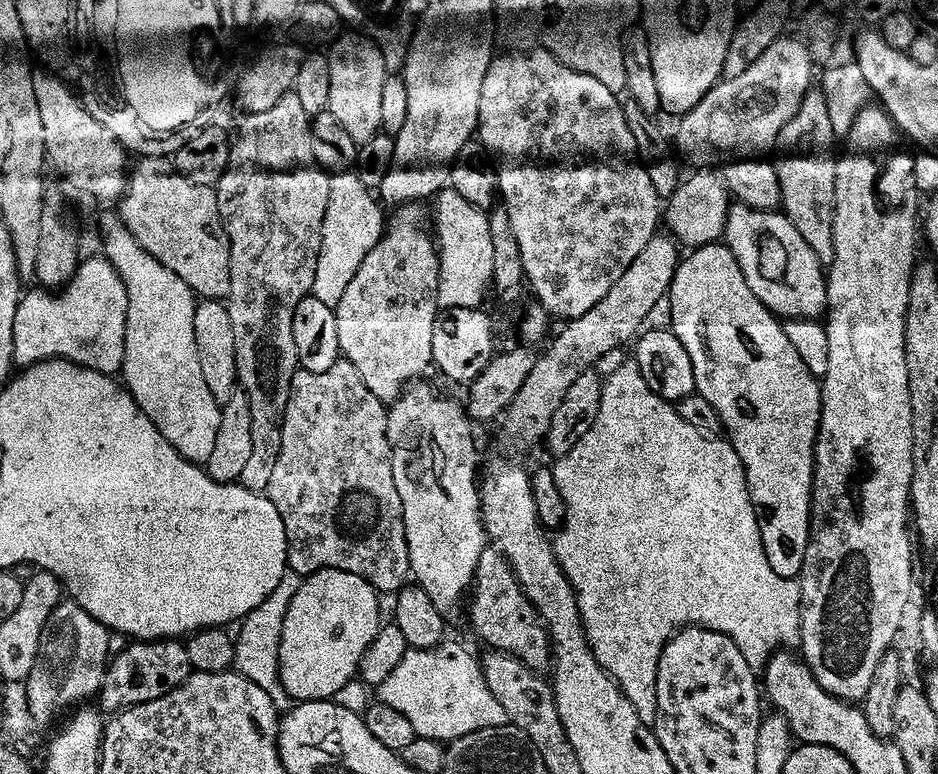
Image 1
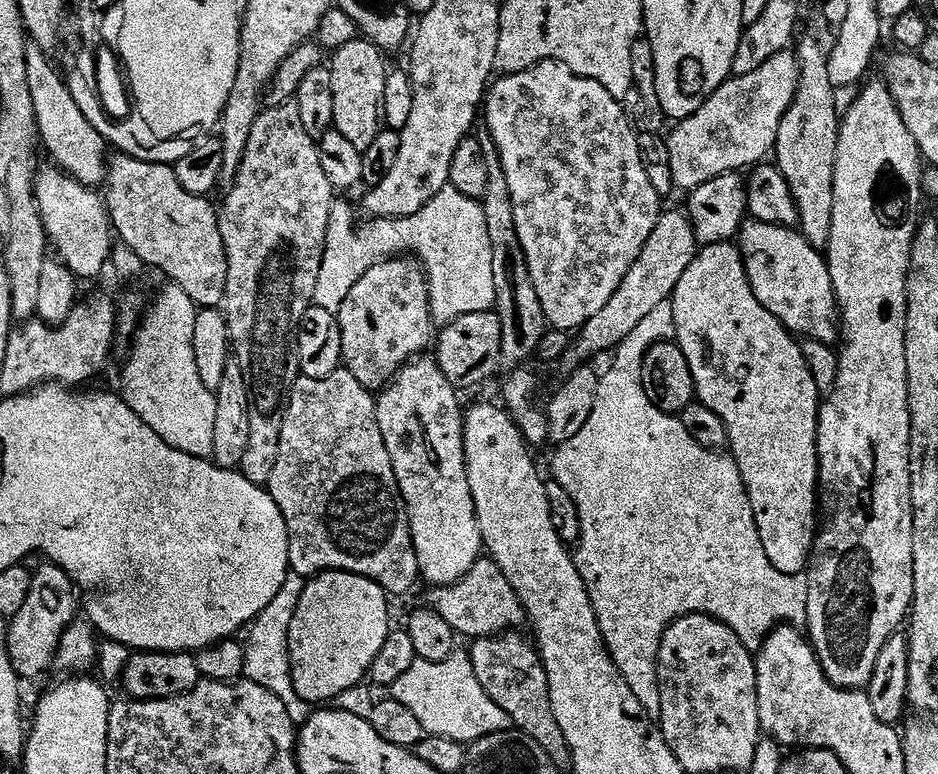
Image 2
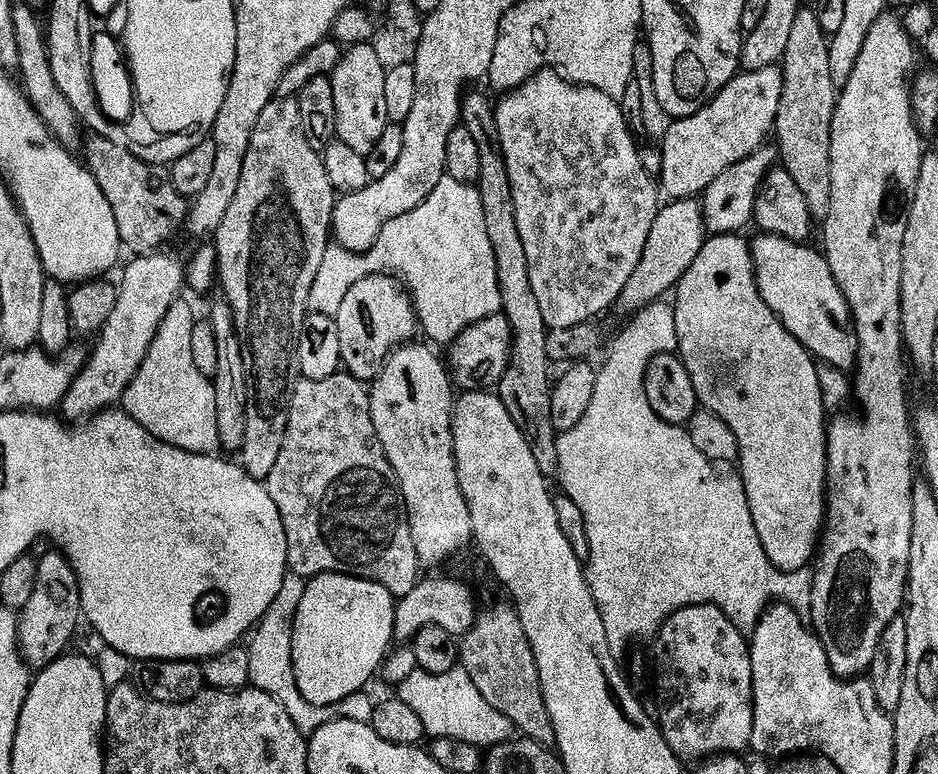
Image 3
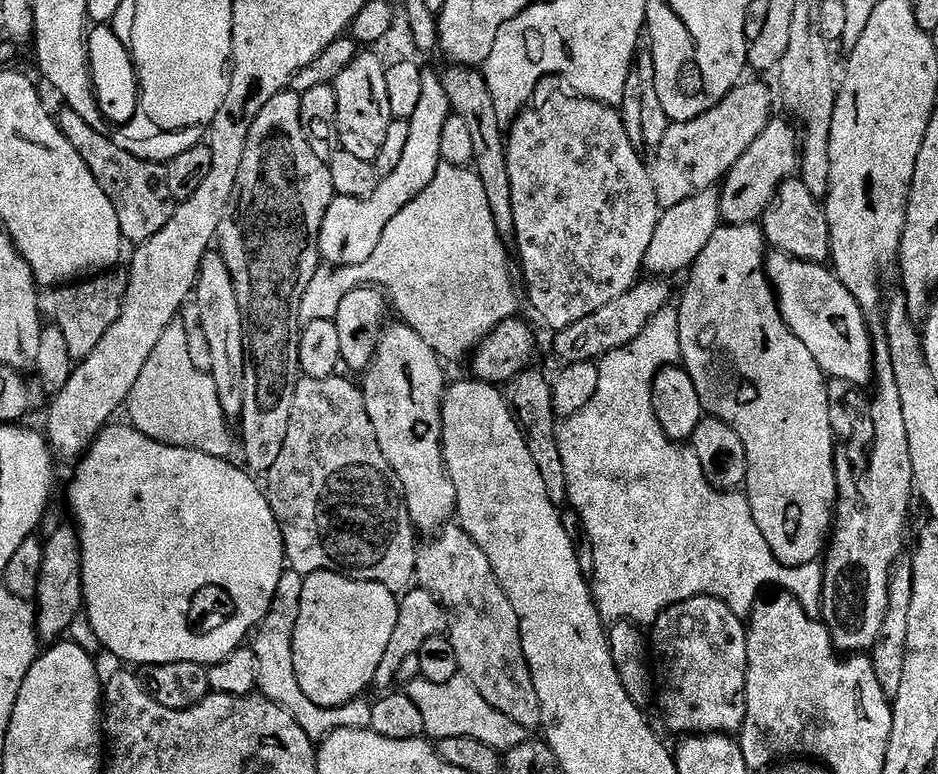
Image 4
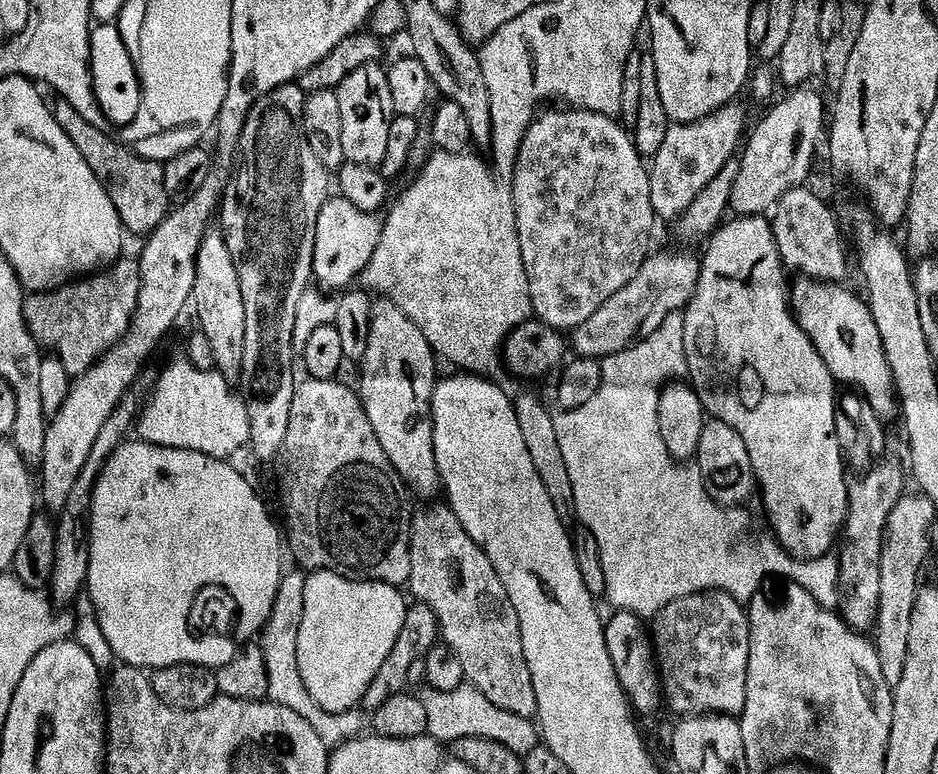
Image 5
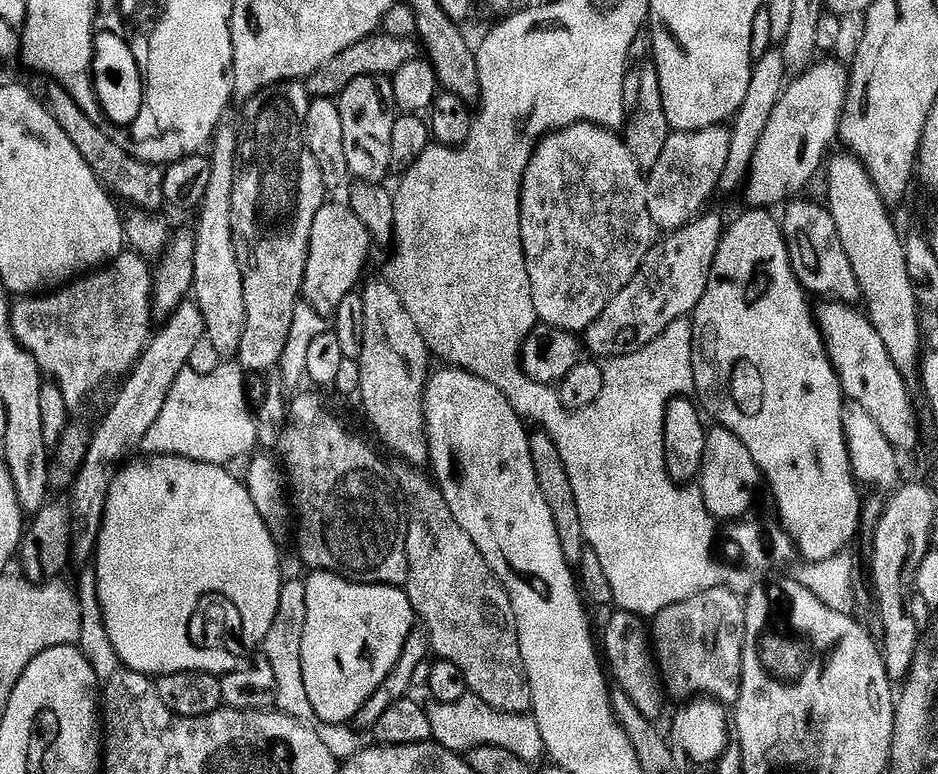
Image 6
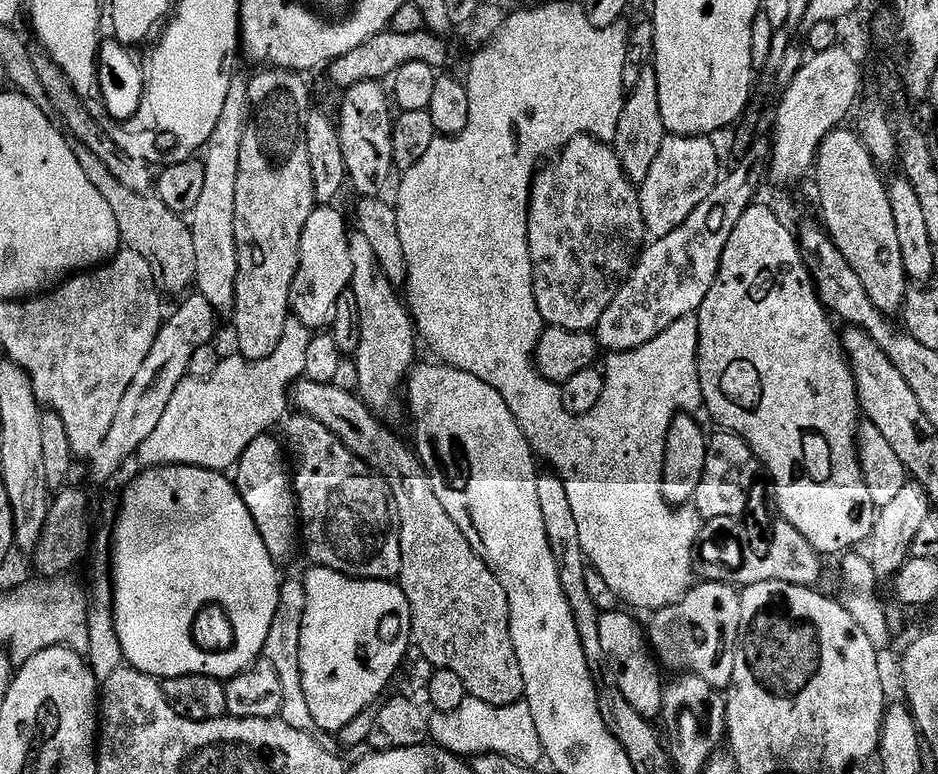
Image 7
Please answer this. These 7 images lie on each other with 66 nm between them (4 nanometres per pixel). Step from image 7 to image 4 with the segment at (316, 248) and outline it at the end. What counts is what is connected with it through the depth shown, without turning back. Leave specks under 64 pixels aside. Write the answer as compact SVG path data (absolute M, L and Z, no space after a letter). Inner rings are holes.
M431 70L425 71L422 78L422 95L418 98L418 107L407 120L410 126L410 138L406 141L406 154L402 154L394 174L381 179L378 190L366 200L346 198L335 195L326 210L326 218L322 218L320 231L320 259L333 269L346 266L358 266L378 250L378 242L382 242L382 230L390 226L390 221L410 206L434 182L434 174L438 174L441 166L442 130L446 122L454 115L450 106L450 98L446 96L444 81Z

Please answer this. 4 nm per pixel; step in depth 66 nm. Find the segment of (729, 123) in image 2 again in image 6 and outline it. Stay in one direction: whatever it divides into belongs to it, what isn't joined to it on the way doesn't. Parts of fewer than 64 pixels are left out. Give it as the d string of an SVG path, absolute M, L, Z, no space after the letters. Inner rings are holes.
M717 126L697 132L672 132L662 158L647 173L650 218L661 233L677 232L705 211L708 195L717 191L726 158L730 158L731 131Z

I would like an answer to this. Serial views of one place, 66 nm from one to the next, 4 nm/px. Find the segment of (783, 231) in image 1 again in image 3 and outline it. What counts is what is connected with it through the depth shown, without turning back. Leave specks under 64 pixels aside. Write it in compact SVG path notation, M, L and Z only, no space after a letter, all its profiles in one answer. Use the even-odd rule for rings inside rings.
M763 234L757 235L757 240L751 241L750 247L752 249L752 261L754 262L754 270L756 271L756 285L758 290L762 294L762 298L766 302L766 306L770 306L770 310L774 310L774 314L782 322L782 326L786 326L786 330L794 338L798 338L798 342L802 342L802 346L807 352L811 352L813 357L817 361L823 362L831 366L831 368L839 368L841 370L852 370L856 367L856 355L860 349L860 343L858 342L858 334L856 333L856 324L852 320L852 311L850 306L846 302L846 298L842 294L842 290L838 286L838 282L834 278L834 274L830 270L828 265L828 257L823 251L808 248L807 246L798 240L787 240L786 238L778 238L777 236L765 236Z

